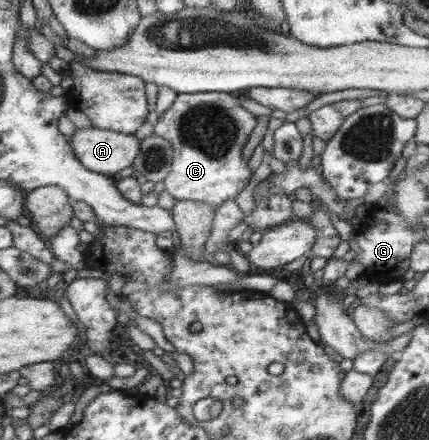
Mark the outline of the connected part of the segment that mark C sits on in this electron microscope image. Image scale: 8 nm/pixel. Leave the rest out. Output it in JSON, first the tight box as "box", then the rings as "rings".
{"box":[153,92,256,206],"rings":[[[194,92],[177,94],[173,103],[153,124],[153,134],[166,140],[173,149],[170,172],[162,181],[163,190],[176,200],[192,200],[220,206],[248,184],[252,172],[248,161],[242,158],[242,149],[247,143],[256,117],[240,105],[239,93]]]}

